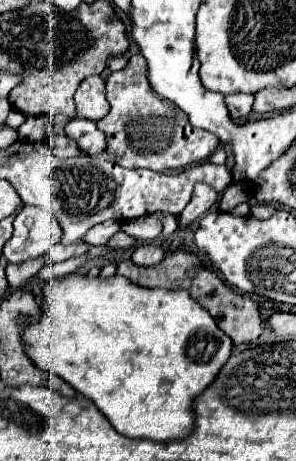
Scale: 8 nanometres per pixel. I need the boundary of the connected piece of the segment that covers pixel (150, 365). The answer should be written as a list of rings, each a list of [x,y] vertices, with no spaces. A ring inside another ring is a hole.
[[[70,275],[66,279],[51,280],[42,293],[40,307],[44,309],[44,317],[36,325],[23,324],[22,333],[28,357],[32,357],[38,367],[60,375],[78,393],[94,401],[114,429],[126,437],[168,443],[192,433],[196,421],[192,403],[230,359],[232,341],[188,291],[144,289],[120,275],[108,281]]]

